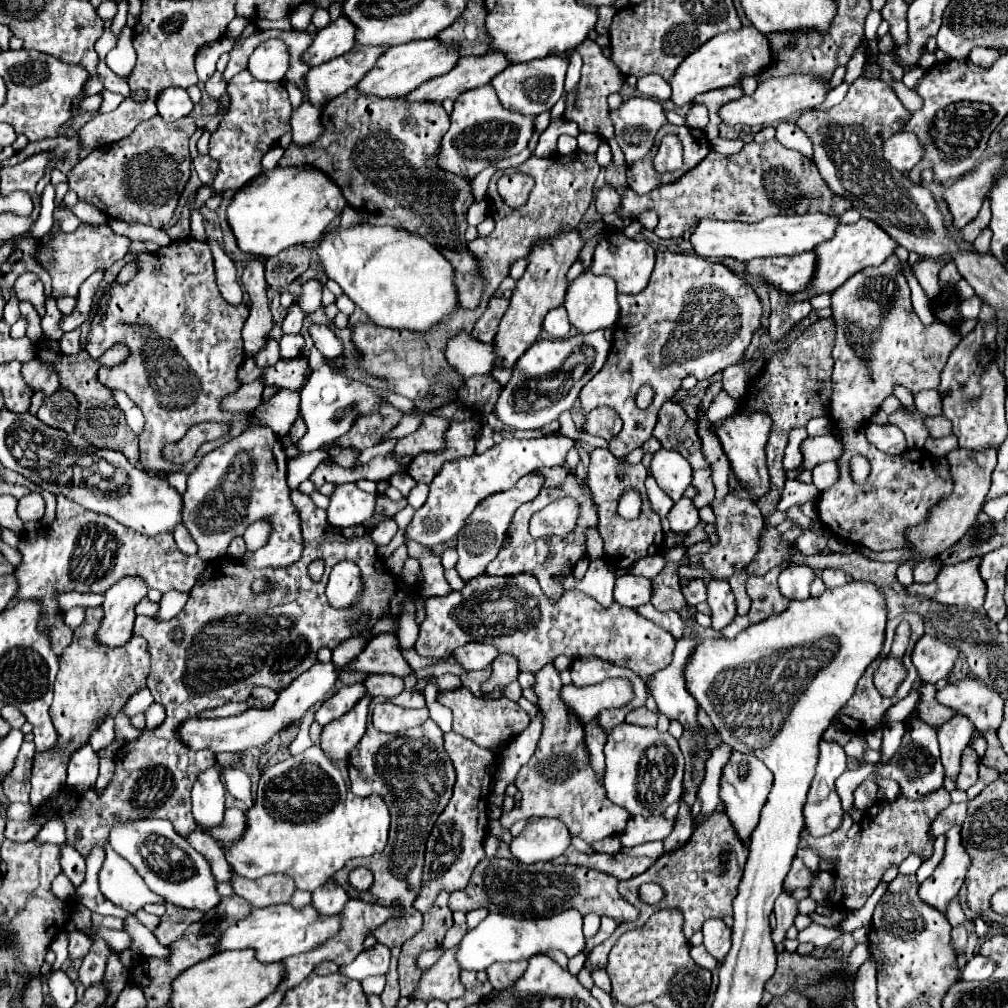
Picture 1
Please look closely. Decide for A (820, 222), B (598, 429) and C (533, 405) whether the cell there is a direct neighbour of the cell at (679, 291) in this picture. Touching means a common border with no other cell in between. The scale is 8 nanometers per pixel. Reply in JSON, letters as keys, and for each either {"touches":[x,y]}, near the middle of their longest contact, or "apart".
{"A":{"touches":[704,257]},"B":{"touches":[614,411]},"C":{"touches":[595,373]}}

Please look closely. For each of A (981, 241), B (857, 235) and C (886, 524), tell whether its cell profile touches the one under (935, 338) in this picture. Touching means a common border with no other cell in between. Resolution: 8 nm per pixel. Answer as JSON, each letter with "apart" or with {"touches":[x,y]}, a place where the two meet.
{"A":"apart","B":{"touches":[862,269]},"C":{"touches":[849,428]}}

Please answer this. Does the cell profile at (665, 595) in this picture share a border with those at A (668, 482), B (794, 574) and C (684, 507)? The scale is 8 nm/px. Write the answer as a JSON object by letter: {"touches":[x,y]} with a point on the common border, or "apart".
{"A":"apart","B":"apart","C":"apart"}

